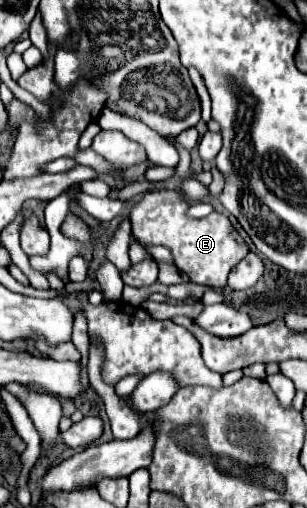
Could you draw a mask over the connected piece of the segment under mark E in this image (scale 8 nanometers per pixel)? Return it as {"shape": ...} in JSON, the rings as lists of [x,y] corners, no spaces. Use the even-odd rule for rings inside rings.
{"shape":[[[161,189],[161,191],[145,193],[143,199],[131,207],[133,237],[137,237],[141,243],[167,247],[177,267],[185,271],[193,283],[209,285],[215,289],[225,287],[229,271],[241,259],[245,259],[245,255],[249,253],[249,245],[239,243],[235,239],[235,227],[225,215],[213,211],[205,219],[189,219],[185,215],[187,209],[189,203],[177,191]]]}

